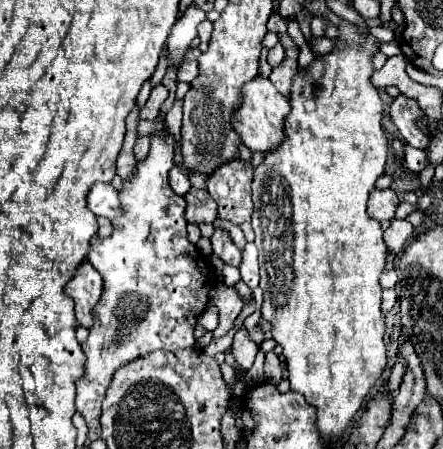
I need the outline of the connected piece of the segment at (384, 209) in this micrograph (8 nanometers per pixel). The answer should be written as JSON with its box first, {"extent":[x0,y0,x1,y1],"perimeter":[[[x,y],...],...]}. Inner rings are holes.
{"extent":[367,188,399,222],"perimeter":[[[387,188],[387,190],[373,190],[369,196],[369,204],[367,204],[367,214],[379,222],[383,220],[393,220],[395,218],[395,210],[399,206],[399,198],[397,194]]]}

